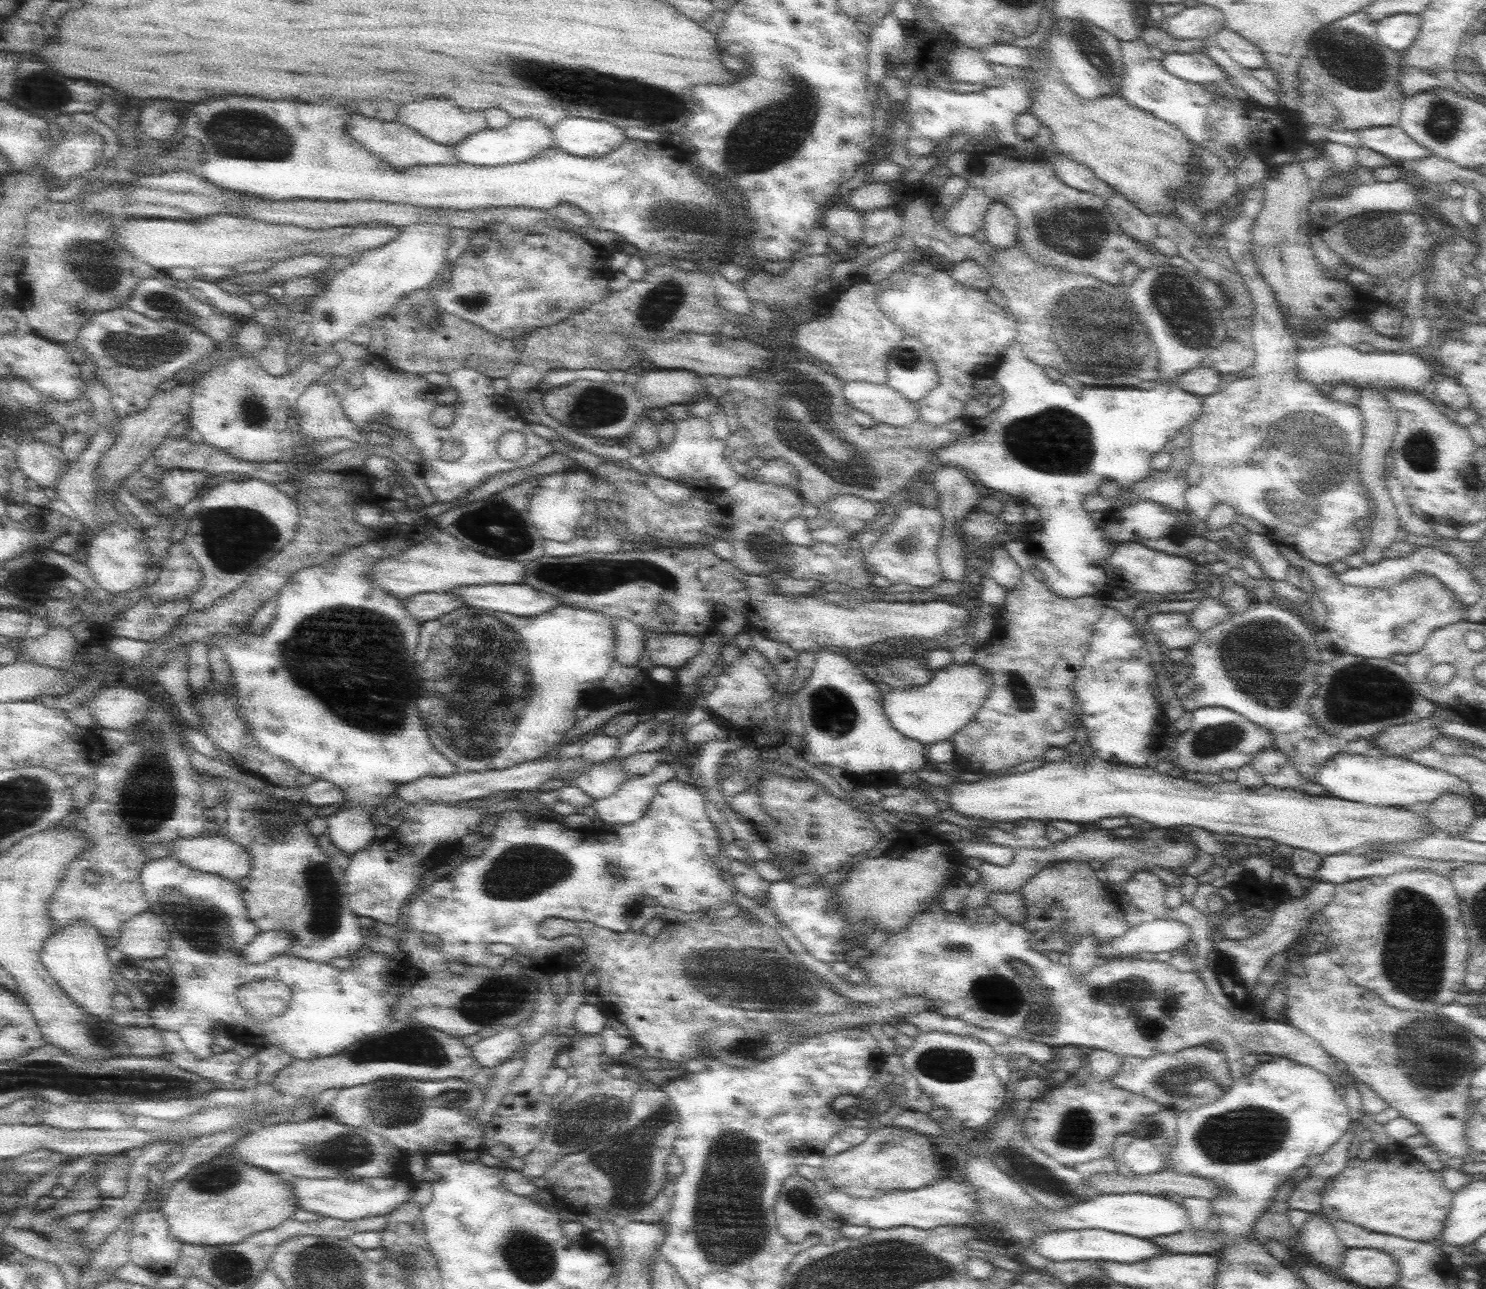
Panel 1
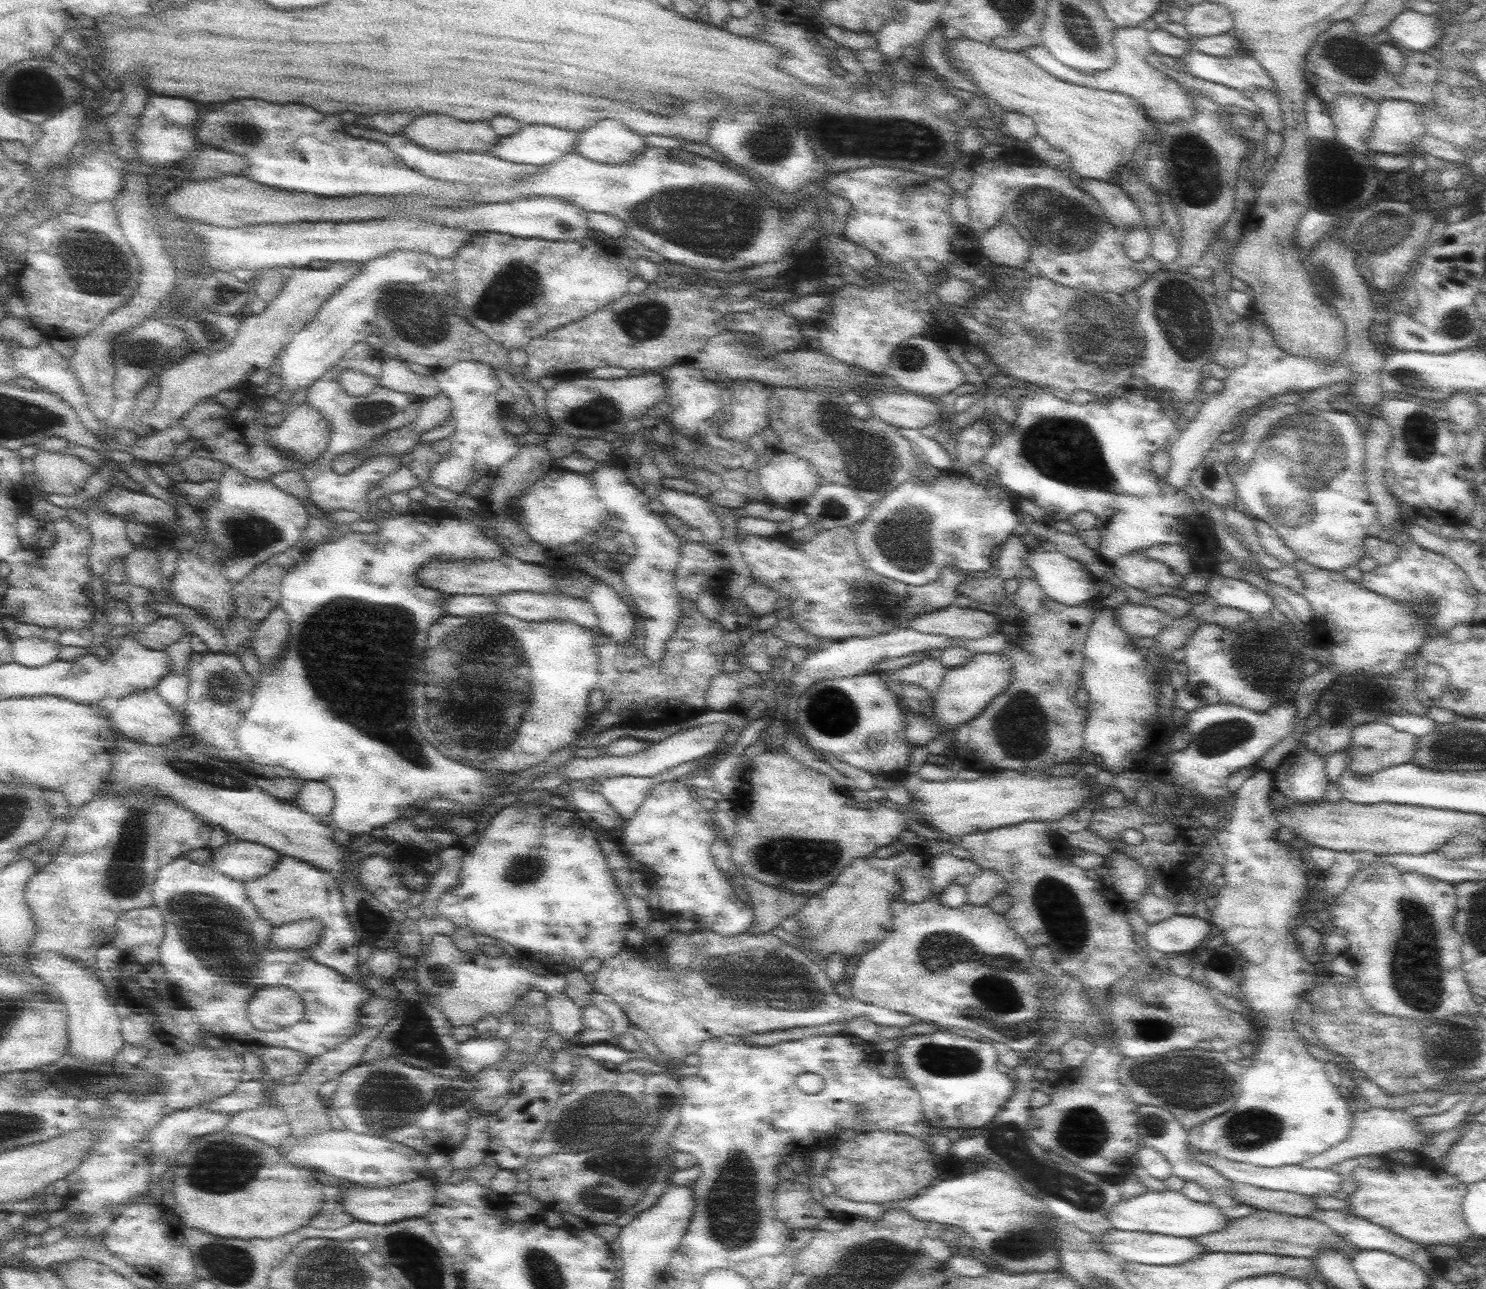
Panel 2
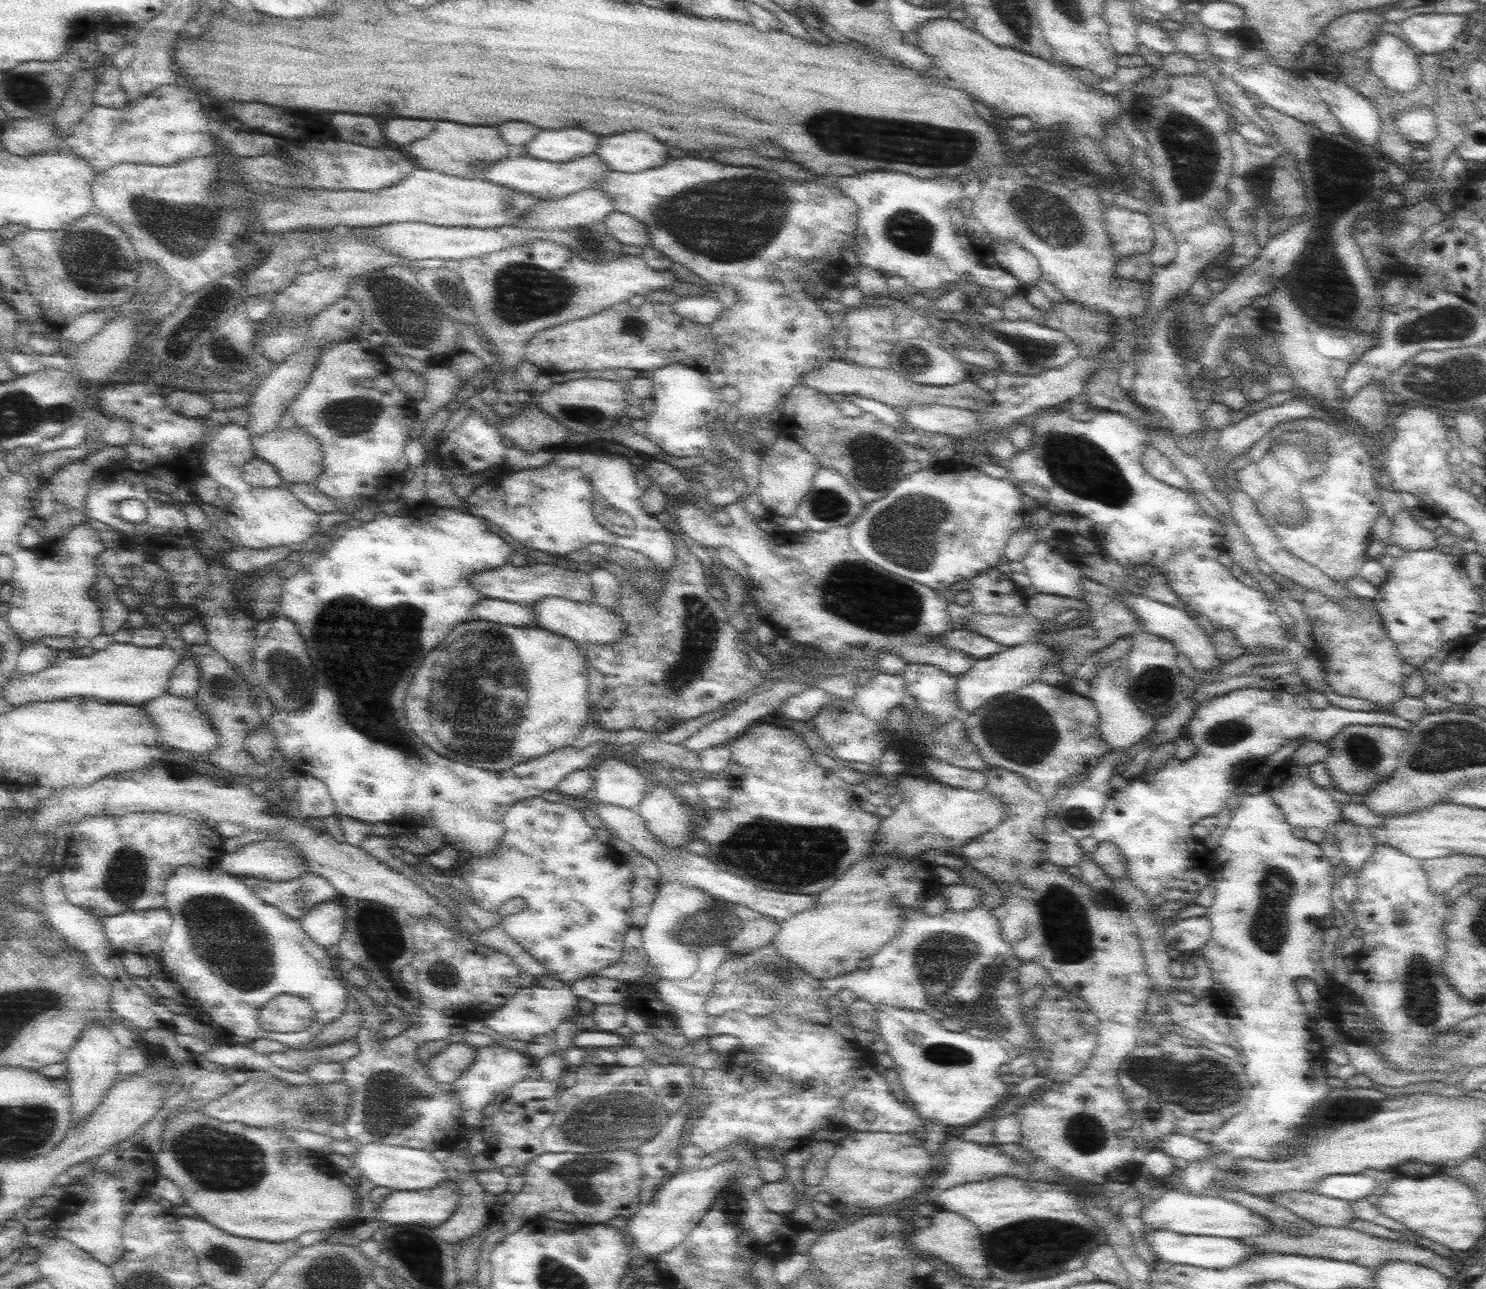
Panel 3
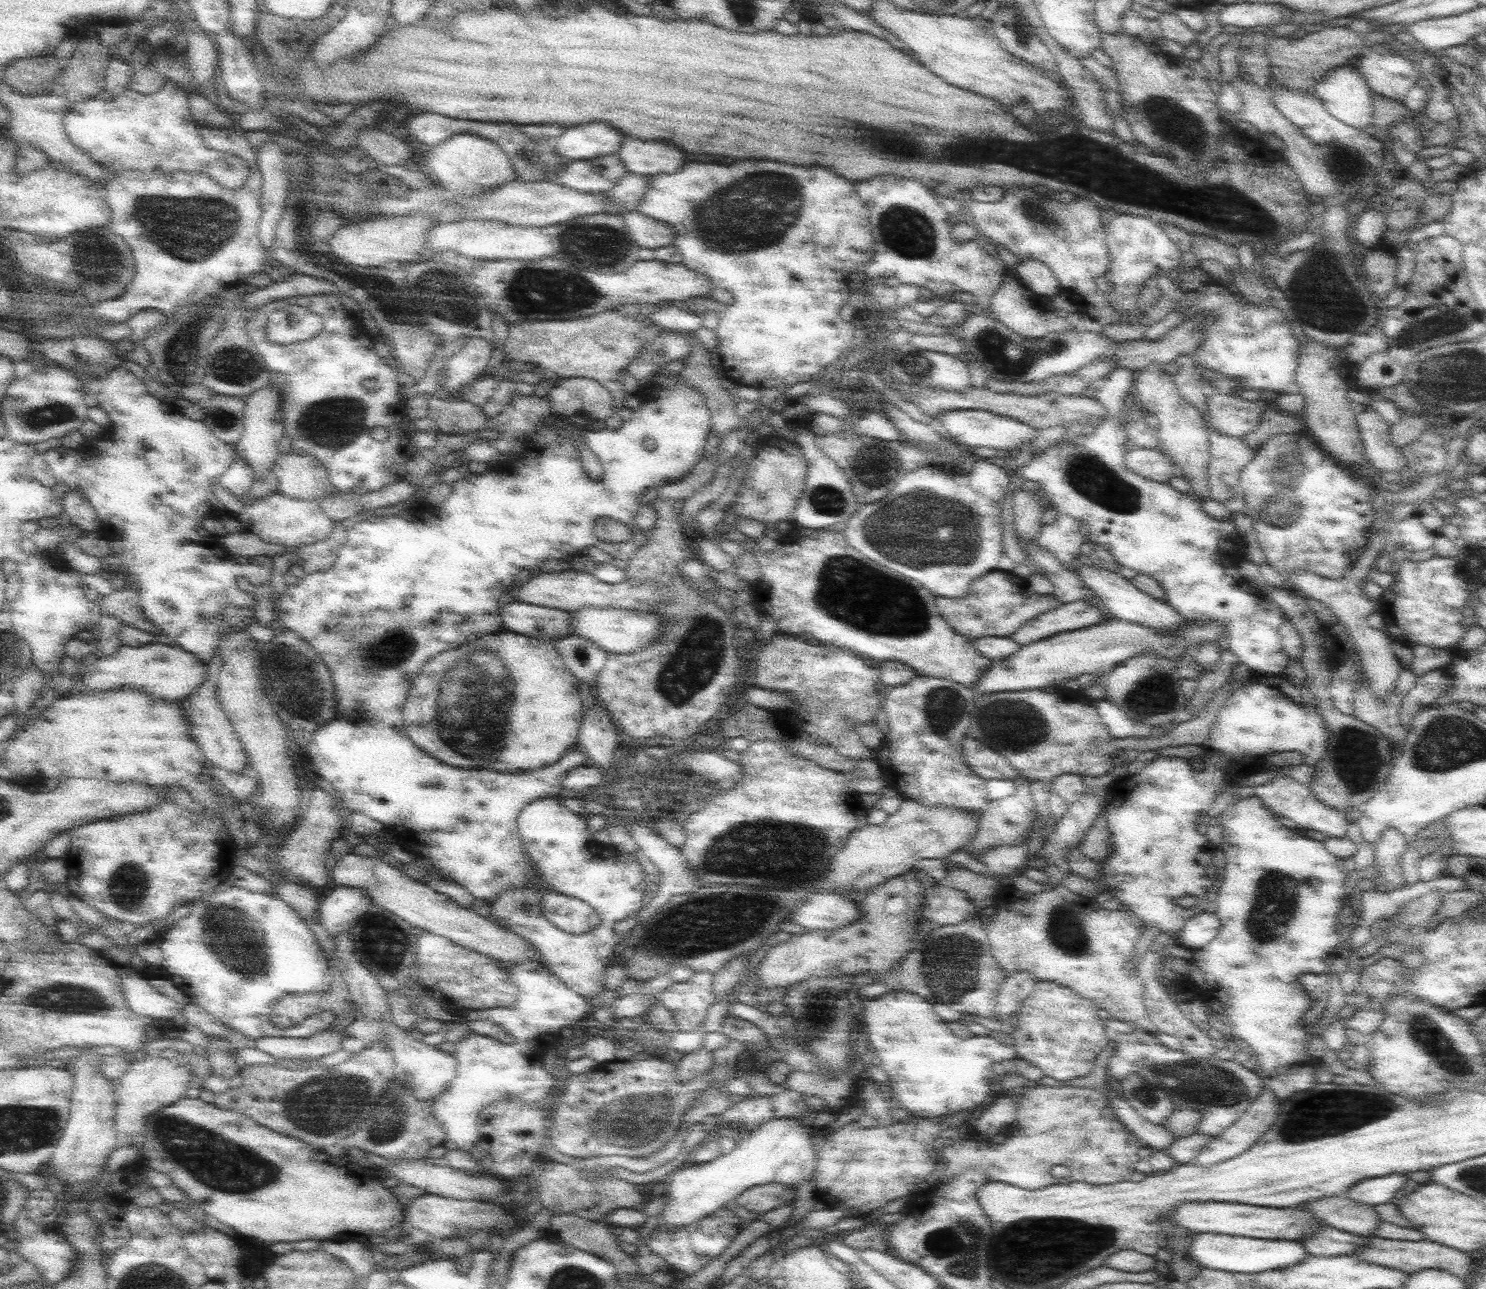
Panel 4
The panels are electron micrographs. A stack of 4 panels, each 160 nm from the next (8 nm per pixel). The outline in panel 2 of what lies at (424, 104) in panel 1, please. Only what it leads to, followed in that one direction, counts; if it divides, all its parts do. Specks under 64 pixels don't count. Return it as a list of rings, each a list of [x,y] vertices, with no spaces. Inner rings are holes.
[[[426,114],[415,118],[405,130],[405,137],[434,152],[474,151],[487,153],[499,141],[499,136],[488,120],[478,122],[456,120],[452,116]]]

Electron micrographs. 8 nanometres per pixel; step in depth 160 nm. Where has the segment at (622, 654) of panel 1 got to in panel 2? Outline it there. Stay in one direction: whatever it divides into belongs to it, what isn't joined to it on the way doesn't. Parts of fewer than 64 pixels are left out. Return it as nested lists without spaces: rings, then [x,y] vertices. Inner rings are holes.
[[[594,584],[587,598],[595,608],[599,631],[607,634],[609,640],[625,645],[635,638],[636,618],[629,604],[618,595],[618,592],[606,584]]]

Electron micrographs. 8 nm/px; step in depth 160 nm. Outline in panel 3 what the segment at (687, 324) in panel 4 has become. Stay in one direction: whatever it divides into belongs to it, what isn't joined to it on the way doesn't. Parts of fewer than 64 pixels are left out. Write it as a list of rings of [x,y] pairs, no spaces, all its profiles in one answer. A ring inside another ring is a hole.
[[[716,296],[708,298],[682,298],[673,304],[673,310],[681,318],[687,318],[700,324],[711,325],[726,309]]]

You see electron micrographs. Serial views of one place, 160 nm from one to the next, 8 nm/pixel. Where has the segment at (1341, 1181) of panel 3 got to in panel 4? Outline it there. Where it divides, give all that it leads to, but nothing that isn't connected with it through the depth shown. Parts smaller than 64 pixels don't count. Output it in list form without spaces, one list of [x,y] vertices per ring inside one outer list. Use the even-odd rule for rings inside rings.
[[[1392,1173],[1388,1176],[1372,1177],[1349,1188],[1346,1196],[1352,1200],[1372,1207],[1392,1202],[1405,1182],[1408,1180],[1407,1173]]]

